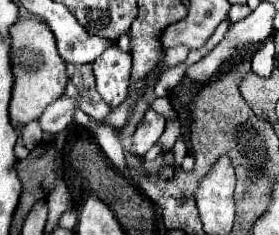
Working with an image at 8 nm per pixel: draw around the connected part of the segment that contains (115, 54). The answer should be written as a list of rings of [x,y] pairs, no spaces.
[[[111,43],[103,51],[103,55],[93,63],[93,75],[101,99],[111,107],[117,107],[129,91],[131,55],[121,51],[115,43]]]

